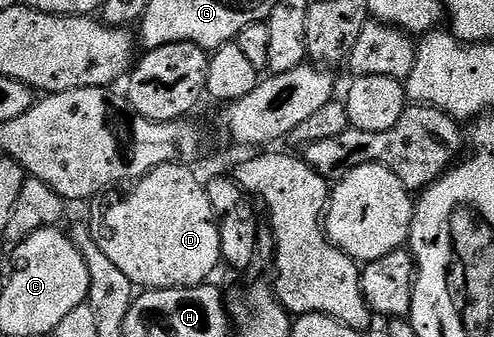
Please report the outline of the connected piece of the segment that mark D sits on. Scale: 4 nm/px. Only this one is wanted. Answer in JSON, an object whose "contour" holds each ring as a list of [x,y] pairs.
{"contour":[[[162,164],[158,168],[154,168],[147,176],[143,176],[141,180],[133,185],[134,188],[127,196],[114,196],[109,200],[109,195],[99,194],[93,197],[90,208],[90,220],[88,219],[88,227],[90,236],[96,242],[96,246],[100,246],[100,250],[104,250],[104,254],[108,254],[108,258],[112,258],[112,262],[116,262],[116,266],[120,266],[120,270],[124,270],[124,274],[128,274],[128,278],[139,289],[153,290],[155,288],[194,288],[197,284],[205,284],[211,279],[210,276],[217,270],[218,264],[223,263],[222,251],[220,250],[220,234],[218,233],[218,221],[214,219],[212,214],[212,206],[208,202],[208,194],[206,193],[205,183],[190,173],[191,169],[184,164]]]}

